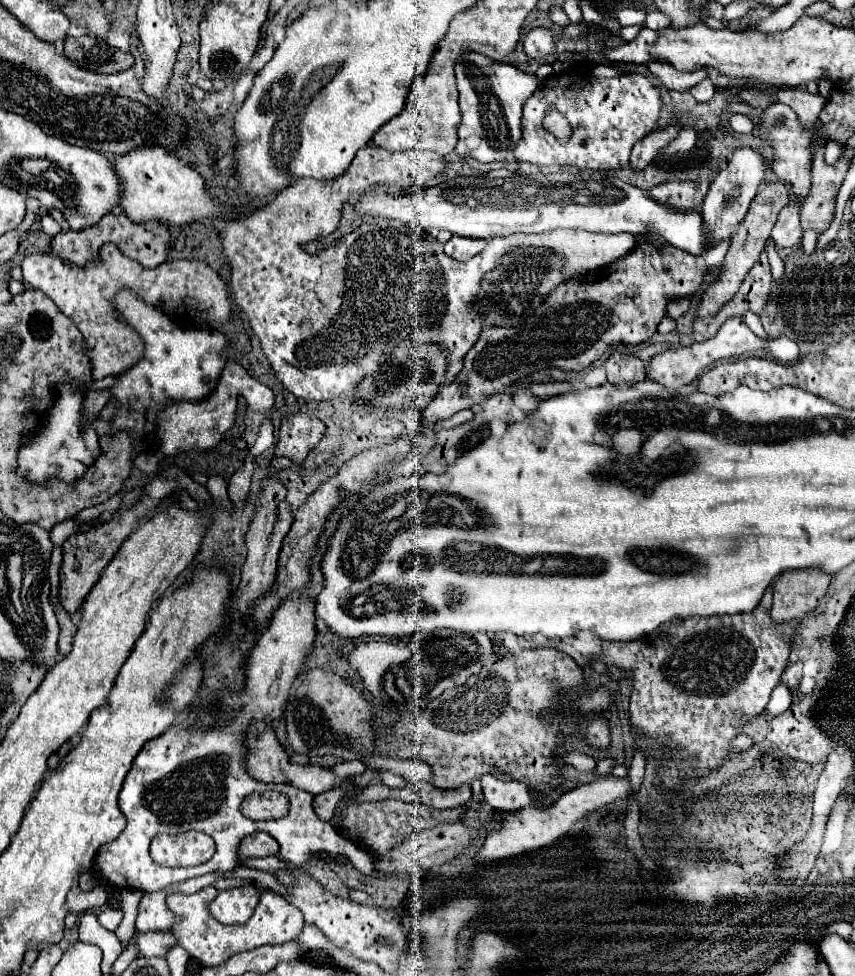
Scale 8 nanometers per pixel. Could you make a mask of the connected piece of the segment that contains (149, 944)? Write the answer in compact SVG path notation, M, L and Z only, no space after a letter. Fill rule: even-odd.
M140 933L136 939L138 957L164 957L164 953L176 945L176 939L172 933Z

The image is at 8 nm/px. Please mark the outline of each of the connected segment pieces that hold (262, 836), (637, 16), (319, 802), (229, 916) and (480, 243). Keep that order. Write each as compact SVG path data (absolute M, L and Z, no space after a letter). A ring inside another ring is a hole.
M254 833L244 837L238 845L238 863L242 865L250 857L268 857L278 853L278 841L268 833Z
M622 9L618 13L618 21L622 27L626 25L646 25L646 13L644 11L636 11L636 9Z
M332 789L324 791L314 797L314 811L322 821L330 821L334 817L334 809L338 801L344 797L344 789Z
M248 883L244 887L220 891L216 899L208 905L208 909L212 911L212 917L220 923L226 923L226 925L246 923L254 913L258 897L260 897L260 887L254 883Z
M452 235L452 239L444 243L444 253L456 261L468 261L470 257L478 255L486 245L488 245L486 239L468 239Z

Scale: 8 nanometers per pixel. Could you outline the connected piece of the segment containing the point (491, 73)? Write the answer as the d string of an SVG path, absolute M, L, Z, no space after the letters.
M466 53L456 61L456 83L460 91L462 125L458 127L458 157L474 157L480 163L506 161L506 157L520 143L522 105L538 89L540 79L526 75L510 63L492 61L478 53Z

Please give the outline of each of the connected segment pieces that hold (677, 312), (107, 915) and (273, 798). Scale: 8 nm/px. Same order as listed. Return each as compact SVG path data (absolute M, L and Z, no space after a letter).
M688 297L670 301L670 303L668 303L668 317L672 317L672 319L680 319L688 309L690 309L690 299L688 299Z
M104 909L100 915L98 915L98 921L106 927L106 929L110 929L110 931L116 931L116 927L120 925L120 921L122 921L122 917L124 917L124 913L120 911L120 909Z
M264 791L264 793L250 793L240 811L248 819L280 819L288 813L288 795L280 791Z

